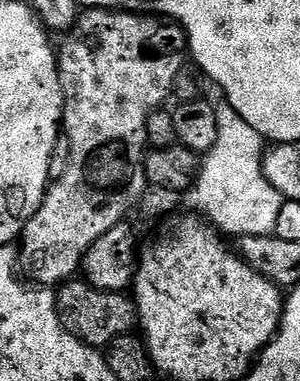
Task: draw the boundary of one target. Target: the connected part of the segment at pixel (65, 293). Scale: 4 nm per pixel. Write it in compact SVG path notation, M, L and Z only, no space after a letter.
M74 278L60 285L56 293L57 313L63 326L91 348L108 349L109 343L120 336L130 335L138 323L136 307L125 292L99 290L84 278Z

